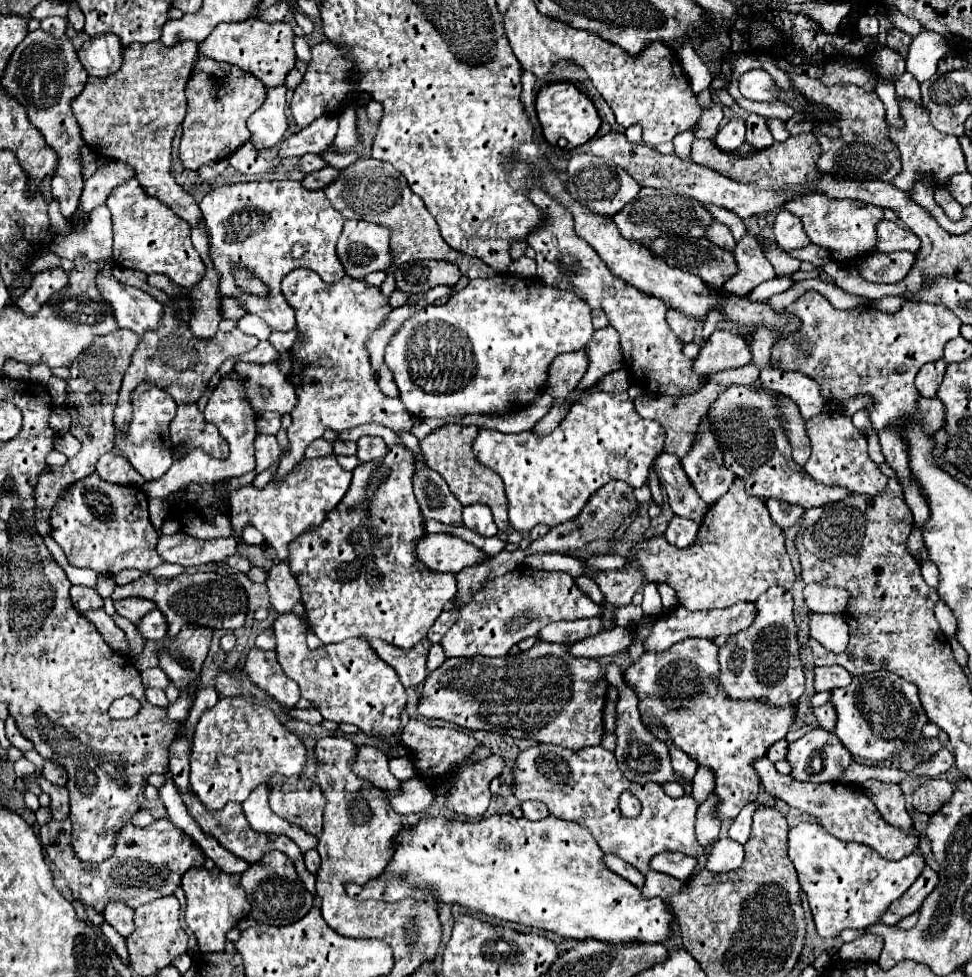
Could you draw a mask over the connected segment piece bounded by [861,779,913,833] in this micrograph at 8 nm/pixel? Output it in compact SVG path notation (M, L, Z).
M869 779L861 783L861 789L867 793L867 797L871 797L881 817L889 825L895 825L901 831L909 831L909 833L913 831L913 823L911 823L909 813L905 811L905 799L899 785Z

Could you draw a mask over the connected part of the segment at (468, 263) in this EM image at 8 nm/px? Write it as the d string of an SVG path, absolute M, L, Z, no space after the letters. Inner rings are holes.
M359 157L353 165L341 169L339 177L333 183L329 183L323 191L331 201L333 209L339 211L345 219L363 219L391 229L391 249L395 265L407 263L411 259L443 259L455 263L461 269L461 273L469 279L495 275L495 271L483 261L457 253L443 241L439 225L431 217L431 213L427 213L427 207L423 205L421 197L411 193L407 179L391 163L375 161L373 157Z

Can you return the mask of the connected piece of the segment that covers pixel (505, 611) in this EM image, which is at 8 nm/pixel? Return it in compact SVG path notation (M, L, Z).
M529 565L487 581L469 603L457 605L459 617L445 633L441 647L447 657L505 657L513 645L533 637L549 623L601 615L601 605L585 595L563 571L537 571Z

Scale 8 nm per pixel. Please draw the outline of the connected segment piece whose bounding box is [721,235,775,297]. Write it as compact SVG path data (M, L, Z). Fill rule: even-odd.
M747 235L737 243L737 249L733 251L733 257L737 261L739 271L721 289L721 291L731 293L731 297L745 297L759 283L775 277L775 271L773 271L771 263L767 261L763 249L757 245L753 235Z

